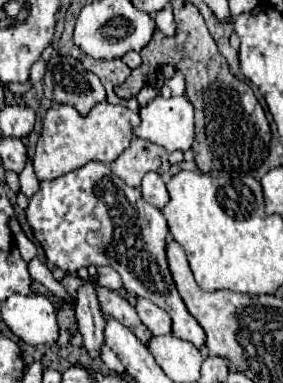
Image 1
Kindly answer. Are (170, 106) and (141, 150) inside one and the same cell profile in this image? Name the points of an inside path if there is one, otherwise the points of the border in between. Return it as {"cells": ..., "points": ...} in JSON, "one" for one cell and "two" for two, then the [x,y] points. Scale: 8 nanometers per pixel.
{"cells":"two","points":[[134,136],[138,137],[139,139],[144,139],[145,141],[150,141],[155,145],[164,147],[168,151],[168,154]]}

